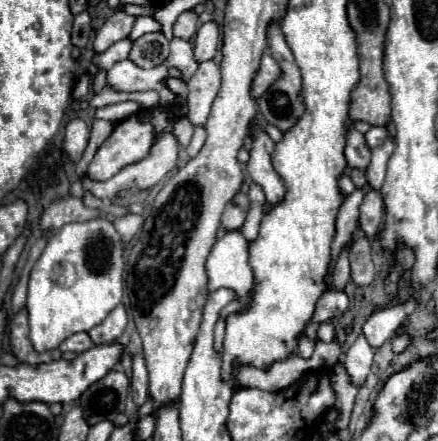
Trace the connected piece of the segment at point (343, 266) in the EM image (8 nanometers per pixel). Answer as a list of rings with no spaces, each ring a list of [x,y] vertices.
[[[345,246],[337,258],[335,270],[333,270],[333,288],[343,290],[345,284],[351,278],[351,270],[349,270],[349,246]]]

